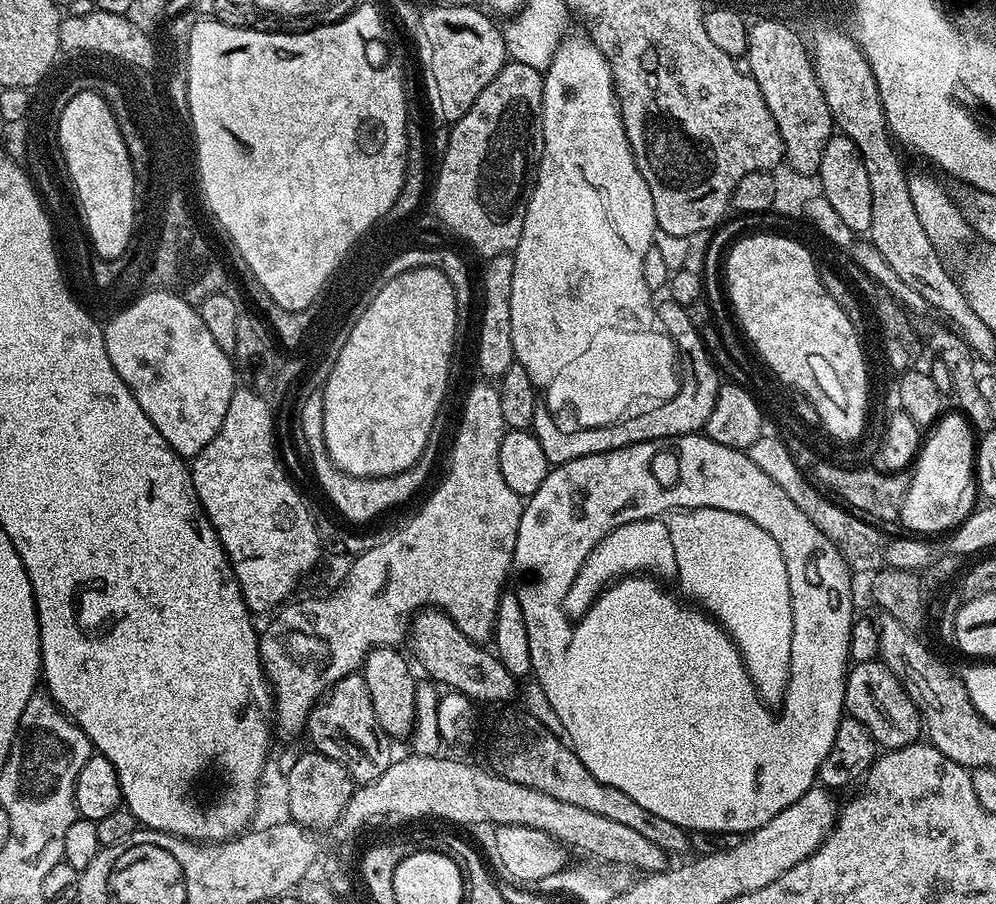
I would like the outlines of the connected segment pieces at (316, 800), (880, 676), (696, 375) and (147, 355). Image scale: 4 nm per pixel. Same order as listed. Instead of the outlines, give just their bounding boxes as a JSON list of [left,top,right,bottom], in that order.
[[289,751,354,829],[844,659,922,750],[531,298,722,465],[104,295,238,456]]

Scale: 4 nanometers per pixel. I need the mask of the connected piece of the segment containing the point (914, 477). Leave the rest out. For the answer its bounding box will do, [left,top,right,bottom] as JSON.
[899,414,978,534]

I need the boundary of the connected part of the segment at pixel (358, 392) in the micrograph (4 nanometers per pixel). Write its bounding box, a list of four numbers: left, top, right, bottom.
[322,266,456,478]

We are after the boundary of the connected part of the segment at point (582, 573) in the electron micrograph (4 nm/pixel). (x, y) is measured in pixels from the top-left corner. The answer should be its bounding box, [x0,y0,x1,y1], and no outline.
[563,517,676,620]

